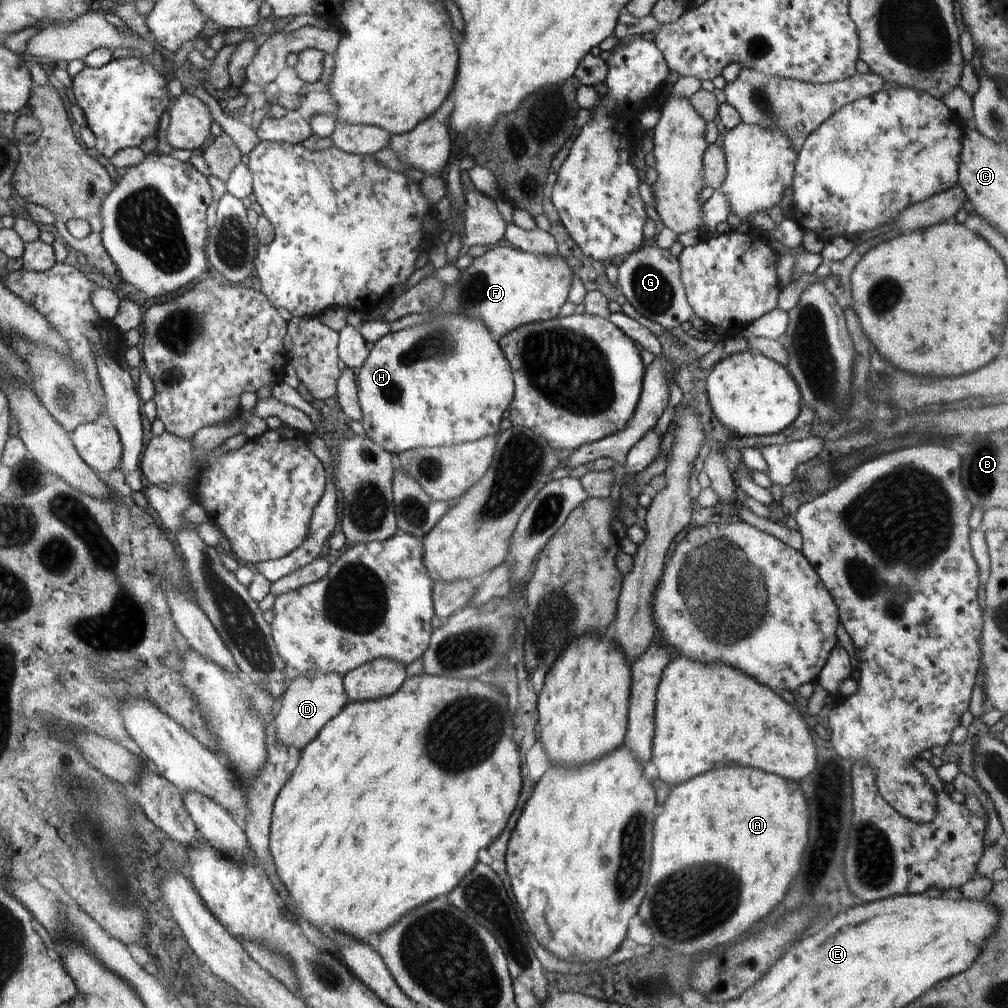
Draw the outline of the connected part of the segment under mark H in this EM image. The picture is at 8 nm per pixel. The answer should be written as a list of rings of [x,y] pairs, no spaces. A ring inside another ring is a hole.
[[[440,315],[427,321],[425,324],[417,325],[402,331],[390,332],[374,343],[374,348],[369,351],[364,365],[356,371],[357,398],[361,409],[361,420],[366,437],[370,438],[376,445],[384,451],[395,453],[407,452],[411,449],[421,447],[450,447],[453,445],[475,442],[486,436],[496,437],[503,420],[502,415],[512,403],[515,396],[515,385],[512,379],[512,370],[500,351],[500,346],[485,325],[473,317],[462,317],[459,315]]]

